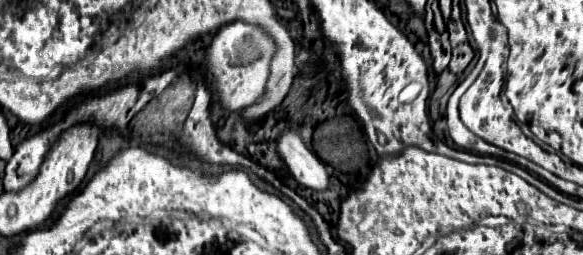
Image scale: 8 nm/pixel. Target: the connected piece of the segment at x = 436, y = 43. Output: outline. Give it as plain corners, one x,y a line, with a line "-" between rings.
429,28
429,46
431,46
431,56
433,56
433,70
435,74
441,74
451,60
451,44
449,44
449,34
447,32
437,32
437,28

